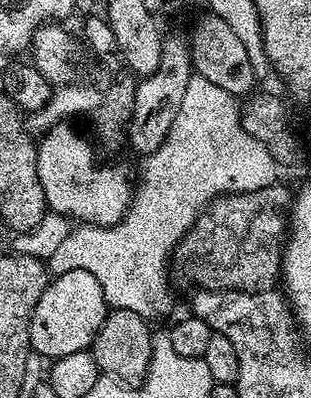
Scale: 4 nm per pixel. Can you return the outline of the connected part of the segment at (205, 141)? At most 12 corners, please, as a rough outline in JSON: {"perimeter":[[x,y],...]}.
{"perimeter":[[191,79],[114,225],[82,223],[54,277],[168,316],[172,254],[211,201],[280,166],[240,105]]}

